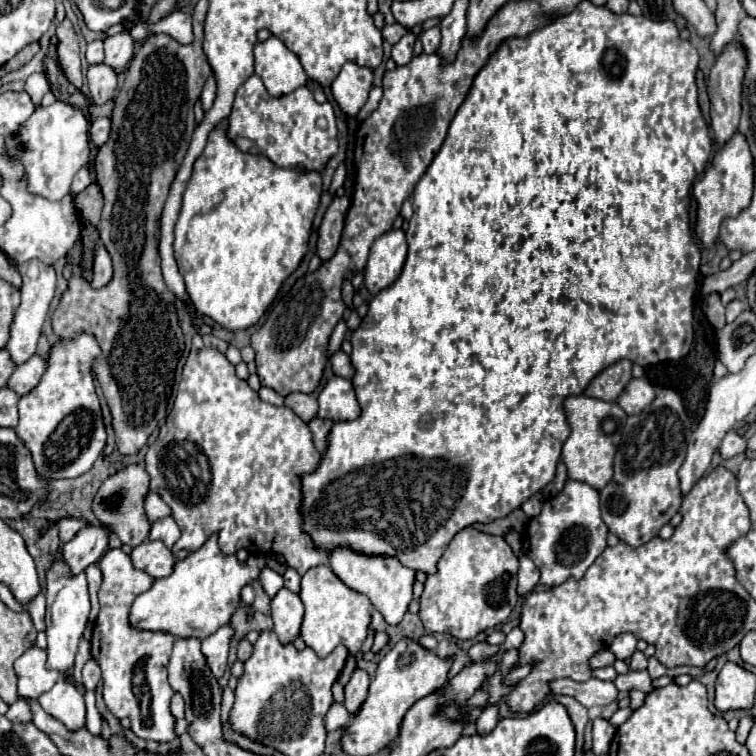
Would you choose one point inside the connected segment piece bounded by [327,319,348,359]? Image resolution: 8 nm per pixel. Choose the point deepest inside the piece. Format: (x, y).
(338, 335)

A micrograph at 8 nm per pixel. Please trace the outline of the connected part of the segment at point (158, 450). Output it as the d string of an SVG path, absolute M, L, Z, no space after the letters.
M197 333L183 367L173 409L145 457L145 469L151 477L149 491L157 493L171 507L173 519L181 529L181 537L173 545L173 553L179 549L197 551L209 535L217 531L221 533L221 549L225 553L247 549L249 553L267 555L271 551L279 551L285 555L287 565L299 575L305 575L311 567L329 565L329 555L315 549L311 539L303 535L303 517L299 515L299 479L303 473L313 471L319 459L321 455L315 451L309 427L289 407L263 403L257 391L235 375L235 365L231 365L217 349L207 349Z

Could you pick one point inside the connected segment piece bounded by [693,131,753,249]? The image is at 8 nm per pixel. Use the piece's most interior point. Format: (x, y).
(726, 188)

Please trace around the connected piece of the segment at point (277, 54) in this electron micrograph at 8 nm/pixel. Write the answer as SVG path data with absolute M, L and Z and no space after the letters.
M277 37L255 45L255 73L273 97L289 95L307 83L299 57Z

